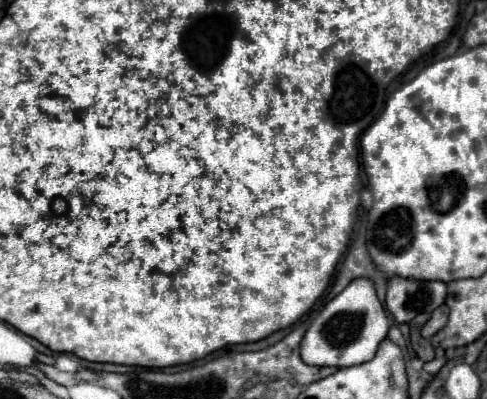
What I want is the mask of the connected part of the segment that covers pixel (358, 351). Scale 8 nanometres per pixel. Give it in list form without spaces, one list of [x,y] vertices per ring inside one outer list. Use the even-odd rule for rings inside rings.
[[[360,277],[318,313],[300,343],[300,355],[306,365],[354,367],[370,361],[376,355],[378,345],[388,335],[388,329],[390,319],[386,317],[386,311],[376,297],[372,281]]]

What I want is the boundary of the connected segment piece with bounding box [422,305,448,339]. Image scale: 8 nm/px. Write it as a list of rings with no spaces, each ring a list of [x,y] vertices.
[[[446,305],[444,307],[438,307],[434,313],[432,313],[432,317],[430,317],[430,321],[422,327],[422,337],[426,337],[426,339],[430,339],[432,335],[436,335],[444,325],[446,325],[446,315],[448,315],[448,311],[446,311]]]

